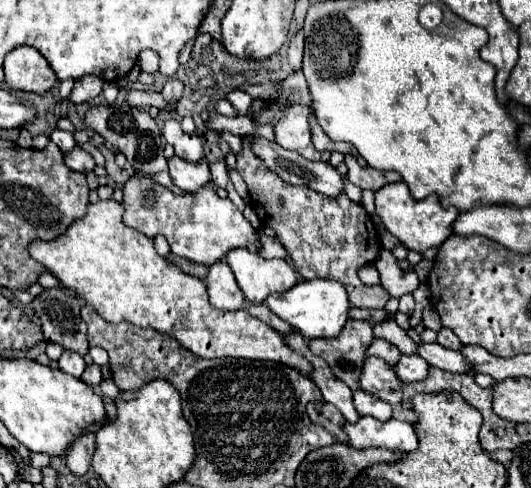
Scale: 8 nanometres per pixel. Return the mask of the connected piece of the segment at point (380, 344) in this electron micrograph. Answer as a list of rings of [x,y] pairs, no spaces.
[[[375,338],[371,348],[367,348],[367,356],[379,356],[383,360],[389,360],[389,364],[395,366],[399,362],[399,358],[401,358],[401,352],[391,342],[387,342],[383,338]]]

